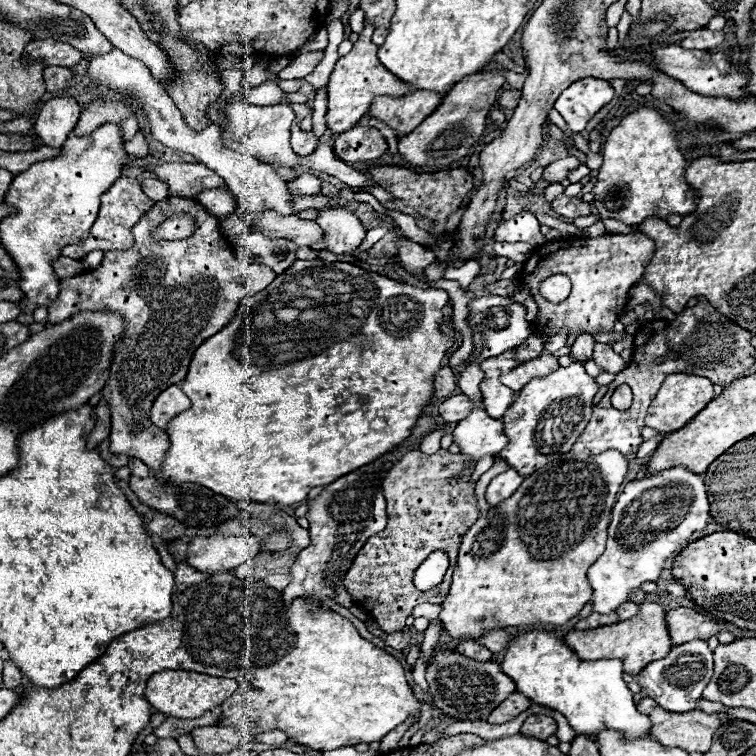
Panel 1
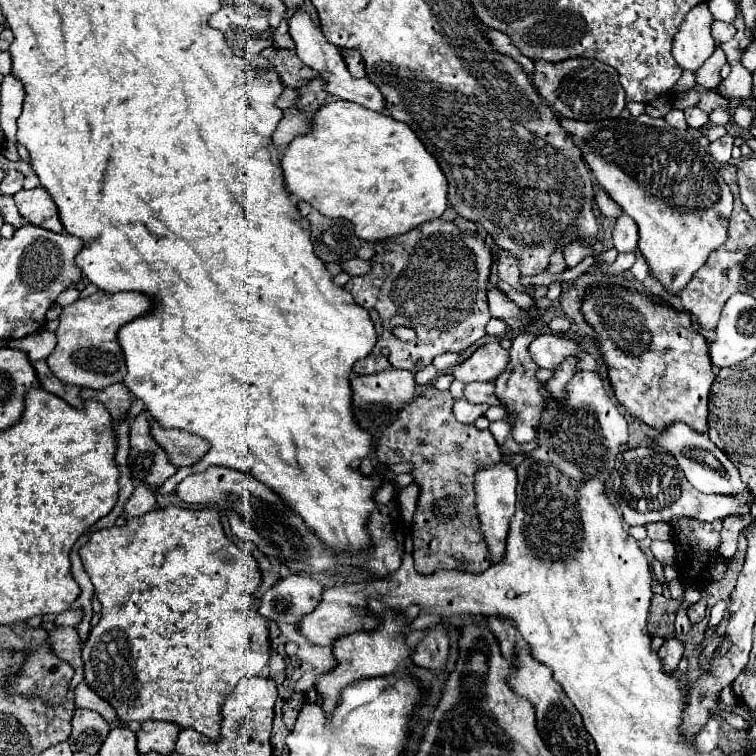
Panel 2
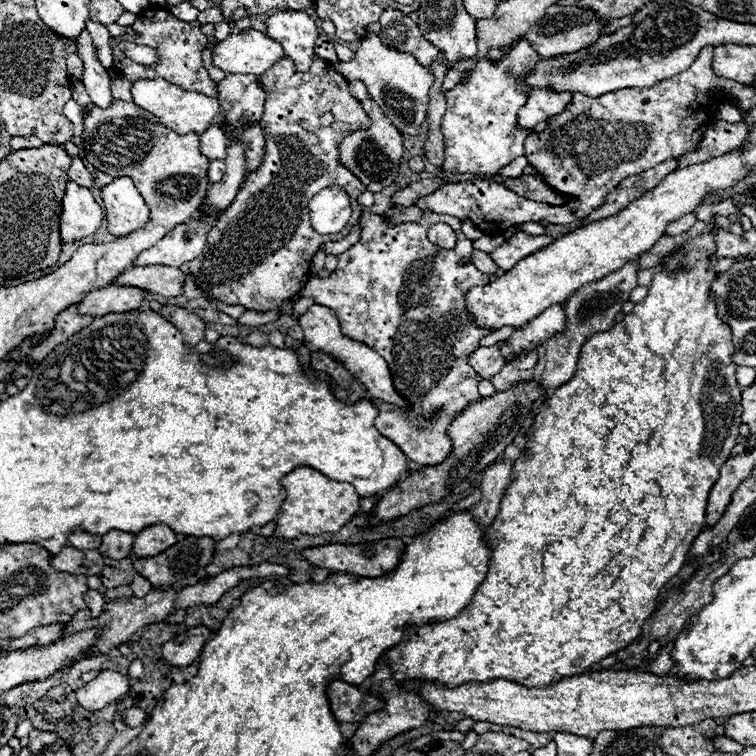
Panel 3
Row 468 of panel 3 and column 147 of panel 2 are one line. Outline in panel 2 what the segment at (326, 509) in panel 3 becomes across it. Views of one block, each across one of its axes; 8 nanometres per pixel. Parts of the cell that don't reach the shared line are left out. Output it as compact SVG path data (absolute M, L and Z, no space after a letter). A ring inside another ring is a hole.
M96 292L88 298L80 298L74 304L66 306L60 314L60 326L56 330L58 344L48 356L48 366L56 378L66 384L86 386L86 388L106 388L120 382L126 376L122 348L118 344L118 330L152 312L154 300L148 294L140 292L120 292L106 294Z

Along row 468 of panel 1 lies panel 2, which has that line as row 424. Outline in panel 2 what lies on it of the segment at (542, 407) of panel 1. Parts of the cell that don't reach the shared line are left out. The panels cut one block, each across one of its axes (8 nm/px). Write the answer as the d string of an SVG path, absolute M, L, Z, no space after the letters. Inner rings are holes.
M520 332L514 340L512 340L512 348L510 348L510 366L512 366L512 372L510 372L510 378L506 382L506 388L496 388L496 396L500 398L502 406L506 408L506 412L516 412L516 424L512 428L514 432L514 438L516 442L530 442L530 440L536 440L536 428L538 428L538 420L540 420L540 414L548 402L548 394L544 394L544 384L538 382L534 378L534 372L536 372L536 364L534 360L528 356L528 346L530 342L536 338L536 334L532 332Z

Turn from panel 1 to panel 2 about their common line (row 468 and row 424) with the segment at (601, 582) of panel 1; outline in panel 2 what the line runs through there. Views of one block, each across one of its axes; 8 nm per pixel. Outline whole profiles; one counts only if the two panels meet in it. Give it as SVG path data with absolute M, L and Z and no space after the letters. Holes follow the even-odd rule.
M680 422L680 424L668 424L668 428L664 428L664 432L656 432L656 436L652 436L650 442L664 448L668 454L672 454L676 458L676 462L680 464L688 482L694 488L698 488L700 492L708 492L708 494L710 492L714 492L714 494L748 492L748 488L744 486L744 482L738 476L738 470L732 466L732 462L726 458L726 454L710 442L708 434L692 432L692 428L688 428L688 424Z

